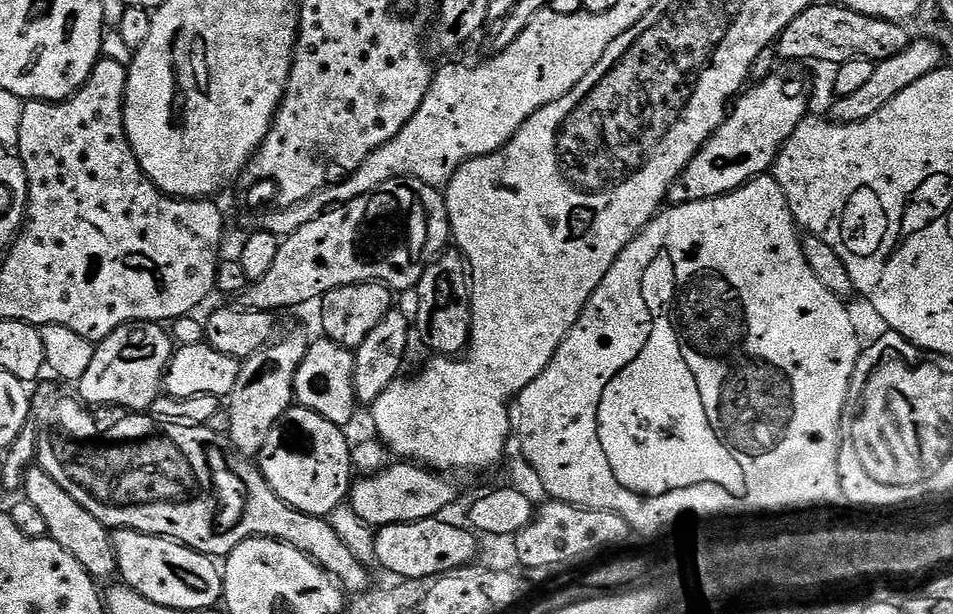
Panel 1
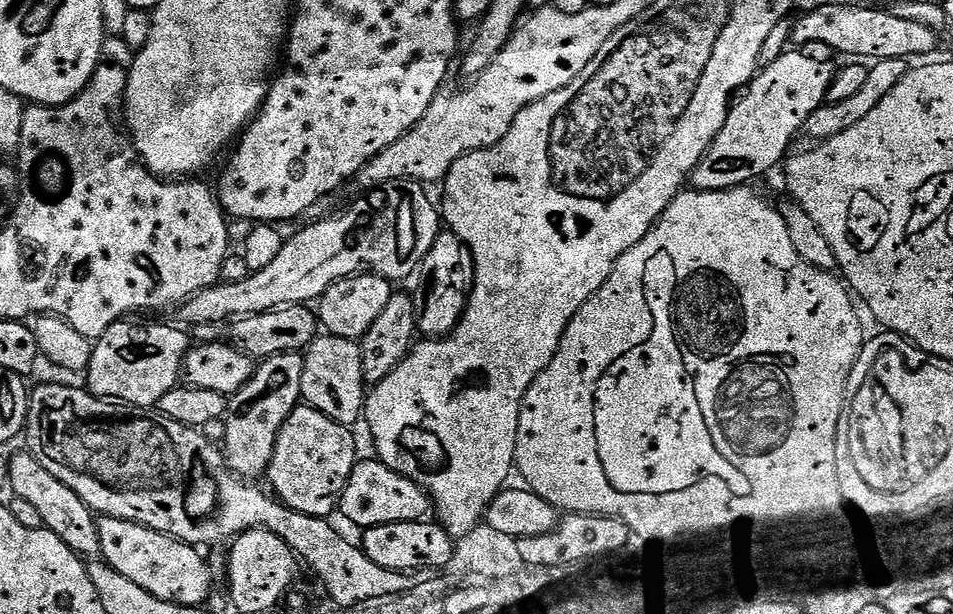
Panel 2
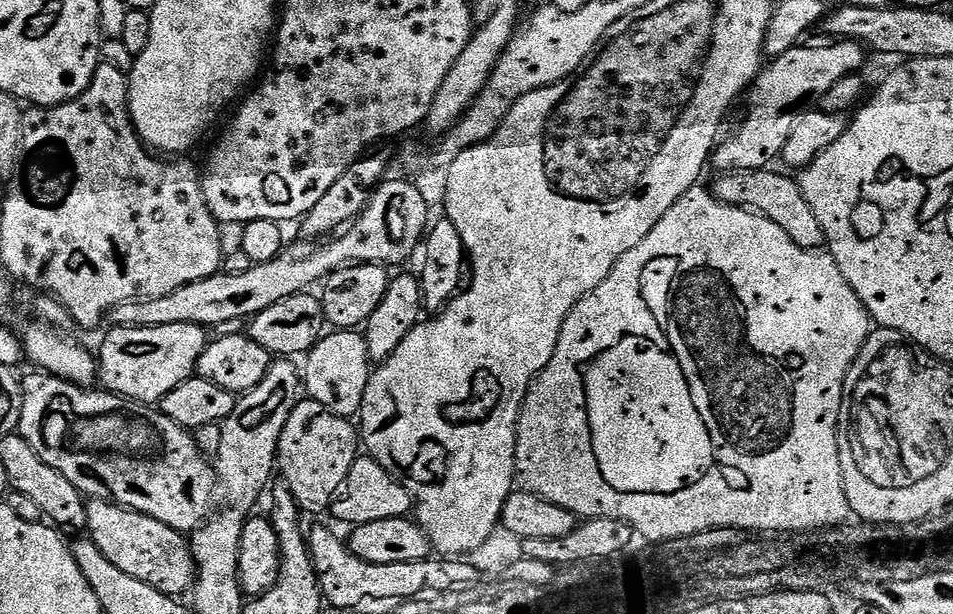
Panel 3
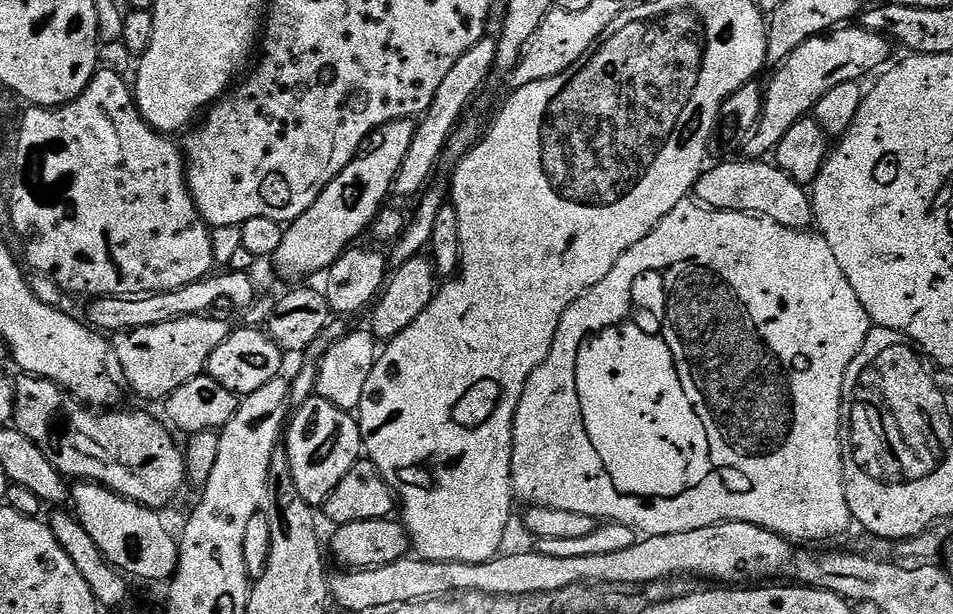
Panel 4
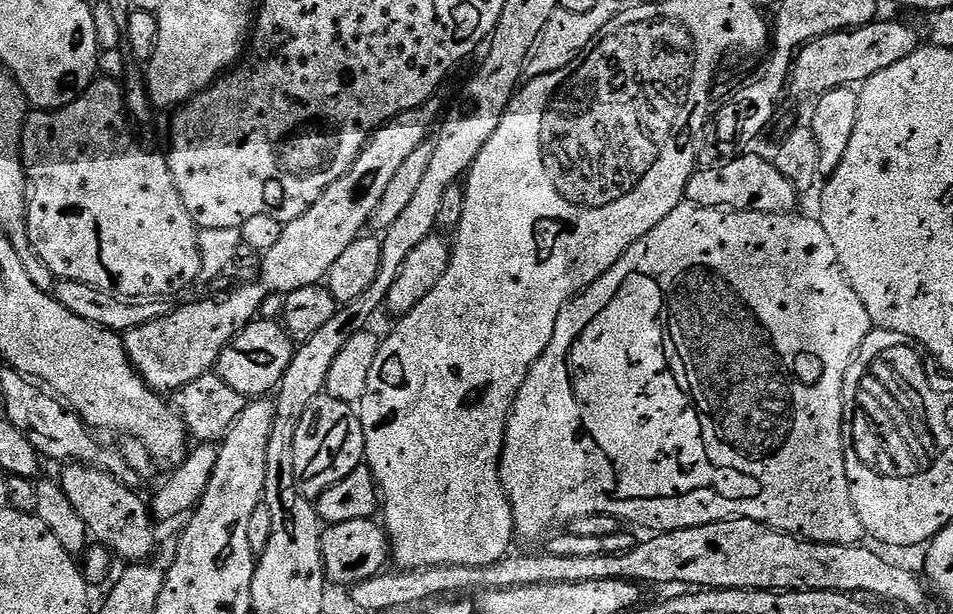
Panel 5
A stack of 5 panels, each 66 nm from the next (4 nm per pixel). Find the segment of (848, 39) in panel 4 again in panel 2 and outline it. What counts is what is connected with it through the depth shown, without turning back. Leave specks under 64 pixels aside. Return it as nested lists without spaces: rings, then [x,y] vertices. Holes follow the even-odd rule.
[[[786,50],[774,62],[763,65],[752,81],[739,93],[738,99],[729,107],[728,117],[718,130],[714,142],[692,171],[690,184],[697,192],[725,192],[727,188],[751,185],[751,180],[764,176],[776,163],[789,155],[792,139],[804,131],[806,118],[814,114],[828,99],[828,88],[832,84],[834,68],[816,56],[807,56],[804,50]]]

